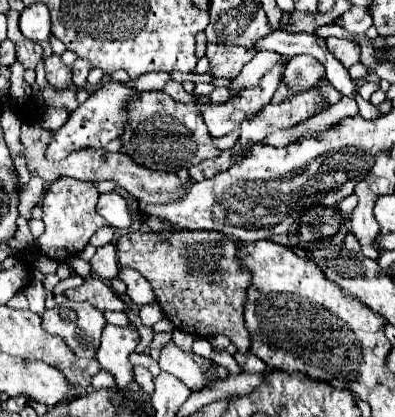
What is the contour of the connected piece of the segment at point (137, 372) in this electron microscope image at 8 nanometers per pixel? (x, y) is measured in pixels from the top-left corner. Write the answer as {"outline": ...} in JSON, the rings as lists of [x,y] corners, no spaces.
{"outline":[[[134,367],[134,381],[140,385],[140,391],[144,395],[152,395],[154,383],[152,383],[152,373],[144,367]]]}

